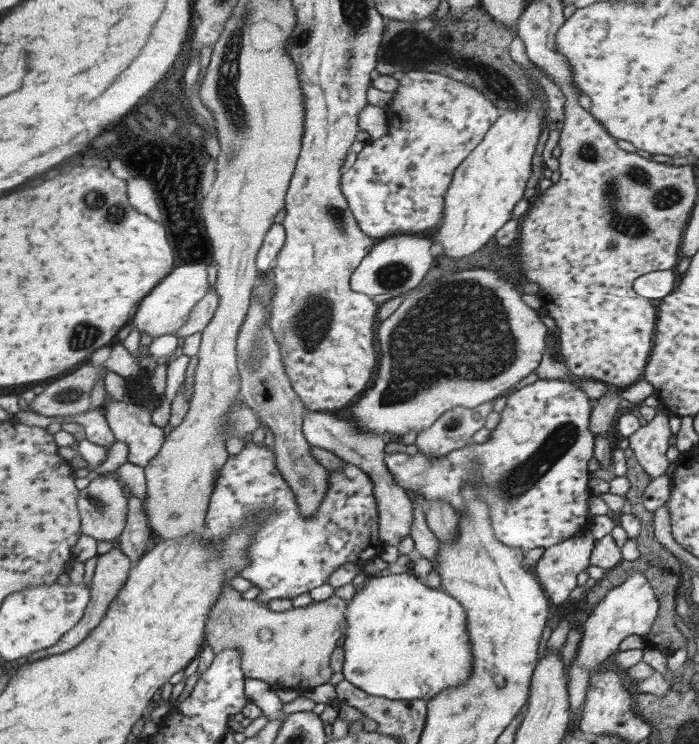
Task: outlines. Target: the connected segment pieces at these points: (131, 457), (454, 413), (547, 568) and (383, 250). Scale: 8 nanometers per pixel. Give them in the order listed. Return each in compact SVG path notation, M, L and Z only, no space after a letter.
M106 397L105 417L116 441L128 445L127 461L145 467L160 452L164 444L163 427L152 424L153 404L140 402L115 402Z
M486 402L472 409L460 406L448 409L430 428L418 433L415 444L423 454L444 456L468 445L492 411L493 402Z
M589 527L578 531L576 536L560 542L560 544L546 548L533 570L550 602L562 604L568 600L570 593L577 587L578 575L591 565L590 557L594 550L594 544L595 538Z
M392 235L376 241L361 264L350 278L353 292L375 297L391 294L394 297L406 296L409 291L417 290L432 268L435 245L431 237L421 235Z

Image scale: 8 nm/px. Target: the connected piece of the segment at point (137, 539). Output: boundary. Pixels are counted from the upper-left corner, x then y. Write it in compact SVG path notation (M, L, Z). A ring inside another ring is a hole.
M131 494L127 502L126 524L120 536L120 551L124 553L128 562L135 564L142 557L151 531L147 526L147 518L143 509L143 499Z

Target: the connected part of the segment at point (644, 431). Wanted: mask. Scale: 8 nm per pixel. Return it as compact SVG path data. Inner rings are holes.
M657 412L650 422L628 437L629 447L651 480L664 475L671 465L667 457L671 435L668 415Z

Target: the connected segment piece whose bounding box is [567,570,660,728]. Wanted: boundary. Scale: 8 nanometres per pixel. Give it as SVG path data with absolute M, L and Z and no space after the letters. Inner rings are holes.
M632 570L632 572L628 572L622 586L608 591L590 611L584 623L584 632L582 632L576 656L567 670L567 690L571 714L570 728L572 728L574 718L578 718L576 714L580 712L580 708L586 700L593 670L597 670L604 660L608 660L608 656L619 650L618 646L624 638L628 638L632 634L645 638L657 620L659 608L656 595L649 585L649 580L640 570Z

